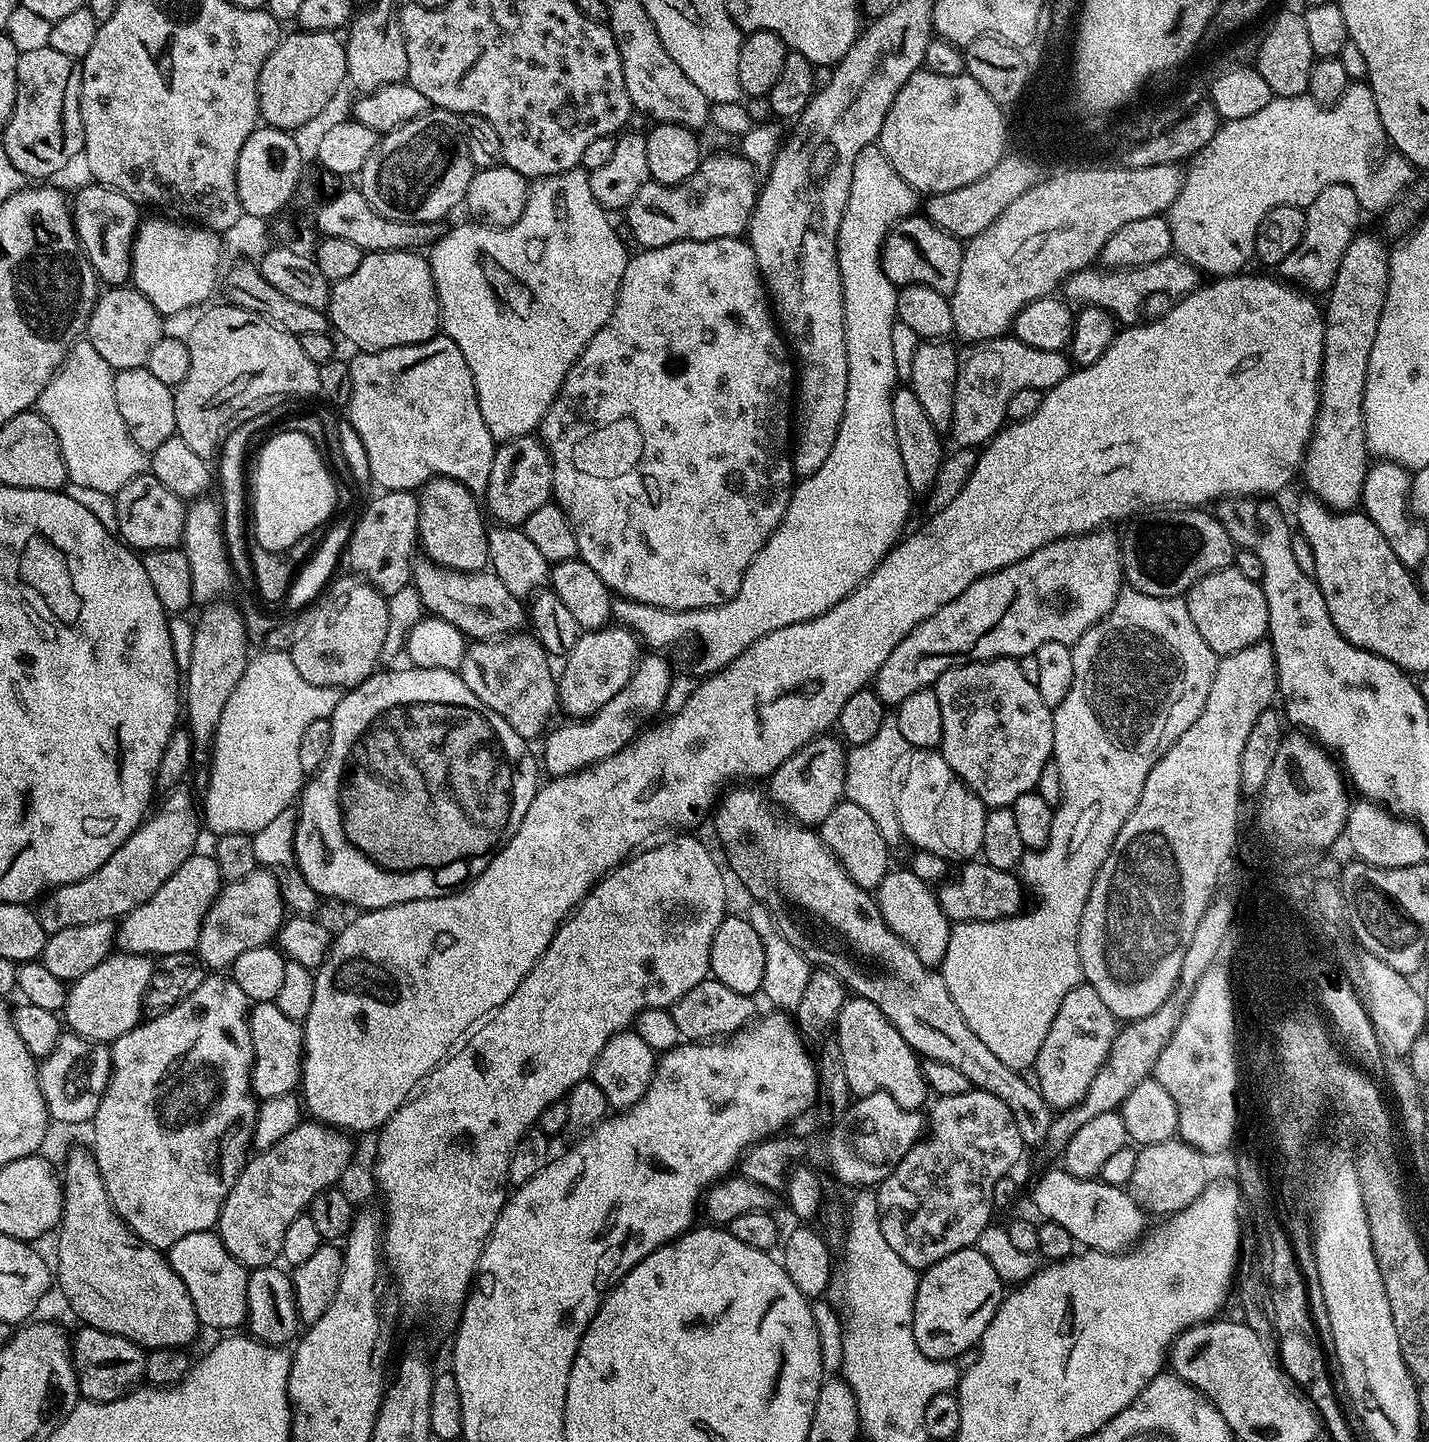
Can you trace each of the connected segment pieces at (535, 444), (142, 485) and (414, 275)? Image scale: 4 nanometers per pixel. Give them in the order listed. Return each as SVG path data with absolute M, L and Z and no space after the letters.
M535 435L519 436L513 440L503 441L497 447L494 454L494 466L490 466L490 482L486 493L486 508L490 513L492 511L493 521L509 526L522 526L538 506L549 503L553 499L552 495L552 459L548 449L544 446L543 439Z
M151 474L136 476L122 490L115 493L115 531L121 540L133 550L153 552L159 548L177 547L184 539L185 501L175 496L158 478Z
M419 251L411 252L370 252L362 258L362 266L358 266L358 270L354 270L354 274L350 274L350 278L342 278L335 281L331 285L332 293L328 299L326 315L333 329L337 328L350 343L353 349L362 352L381 352L382 350L390 350L394 346L406 346L407 344L417 344L418 342L426 342L430 338L434 338L441 331L440 326L440 299L436 297L436 283L432 277L432 265L427 259L424 260Z

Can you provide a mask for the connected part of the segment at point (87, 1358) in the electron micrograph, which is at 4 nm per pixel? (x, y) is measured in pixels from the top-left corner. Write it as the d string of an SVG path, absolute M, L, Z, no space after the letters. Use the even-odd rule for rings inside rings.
M87 1326L71 1337L72 1364L76 1368L76 1381L80 1396L86 1400L97 1400L105 1404L128 1395L144 1380L145 1349L118 1334L103 1332Z

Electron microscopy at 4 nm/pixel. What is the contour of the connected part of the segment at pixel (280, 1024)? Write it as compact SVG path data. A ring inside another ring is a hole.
M256 1002L248 1018L255 1060L252 1062L252 1090L260 1100L278 1094L296 1092L302 1080L304 1063L304 1030L301 1021L291 1020L278 1010L275 1002Z

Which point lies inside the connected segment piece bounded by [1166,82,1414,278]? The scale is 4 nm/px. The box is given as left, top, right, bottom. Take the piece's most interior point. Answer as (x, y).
(1285, 155)

